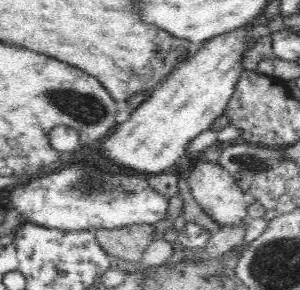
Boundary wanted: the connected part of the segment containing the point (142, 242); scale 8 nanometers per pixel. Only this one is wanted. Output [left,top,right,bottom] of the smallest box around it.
[94,223,155,261]

